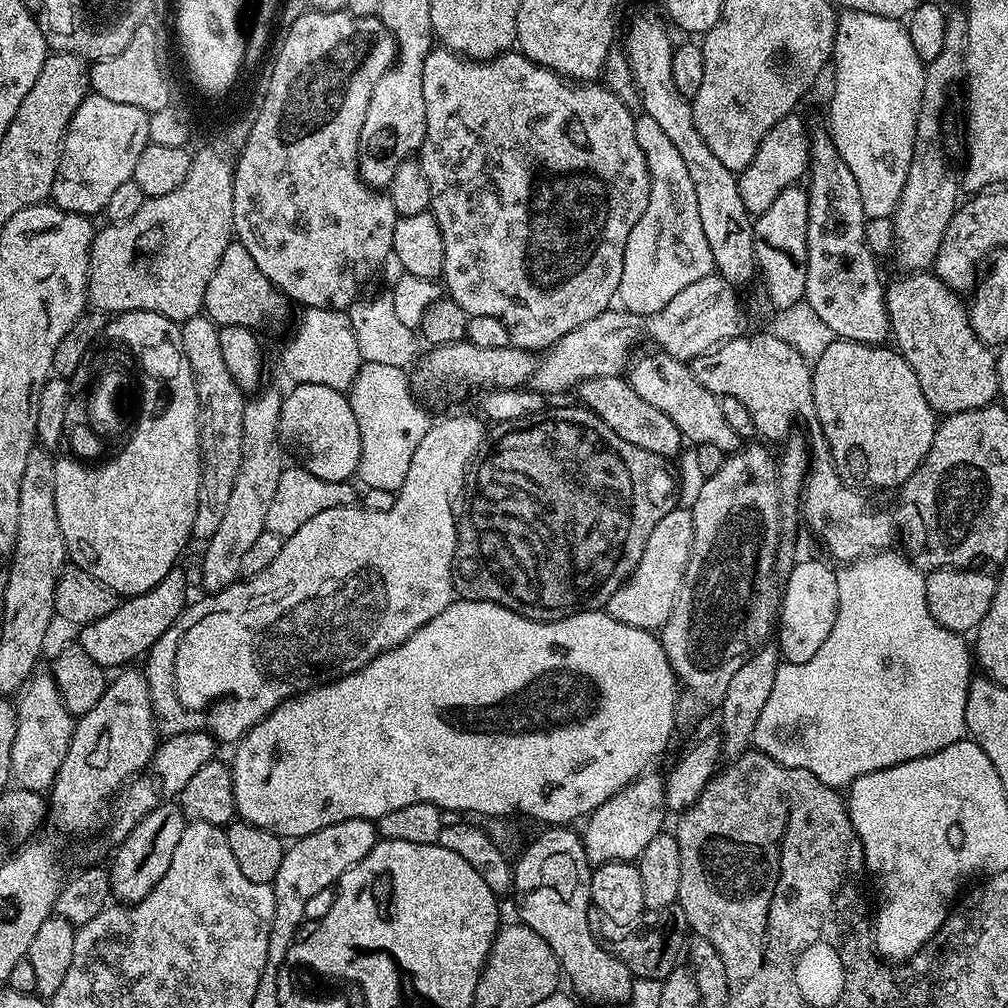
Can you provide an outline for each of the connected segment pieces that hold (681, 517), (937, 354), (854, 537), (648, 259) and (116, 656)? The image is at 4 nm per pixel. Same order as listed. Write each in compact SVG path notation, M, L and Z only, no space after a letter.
M677 506L670 509L658 522L658 526L654 526L654 531L646 542L646 550L642 550L642 558L638 558L638 566L634 566L628 581L608 599L608 615L618 622L626 622L626 626L647 632L663 628L674 610L674 602L678 598L678 590L690 562L693 538L691 507Z
M928 270L908 272L901 280L887 285L888 327L894 347L918 374L918 386L926 394L932 411L953 416L966 410L978 410L999 397L997 353L974 334L961 297L947 288Z
M818 430L810 436L810 459L808 479L804 482L804 494L799 511L808 528L824 543L824 548L833 556L833 561L851 562L882 552L893 547L898 536L898 524L893 513L884 508L872 509L863 491L845 484L834 466L830 446Z
M637 115L636 133L638 146L642 146L642 154L646 154L646 166L650 170L650 202L646 202L646 214L638 218L634 230L630 230L630 238L626 238L618 300L619 303L624 303L621 304L623 311L645 317L653 316L655 312L665 308L670 298L674 298L674 294L679 294L681 290L686 290L686 286L713 275L714 265L698 215L698 194L694 194L694 181L690 178L690 170L686 170L686 161L680 157L677 148L659 128L658 122L654 122L654 118Z
M172 568L170 574L166 574L166 578L158 582L158 586L146 590L146 594L121 599L116 608L106 614L106 618L98 618L93 624L83 625L79 629L80 648L86 650L86 654L90 654L90 658L94 658L94 662L98 662L98 666L105 670L131 665L139 656L141 659L152 649L154 642L158 642L158 638L162 638L162 634L166 634L166 630L174 626L189 603L188 576L182 568Z

